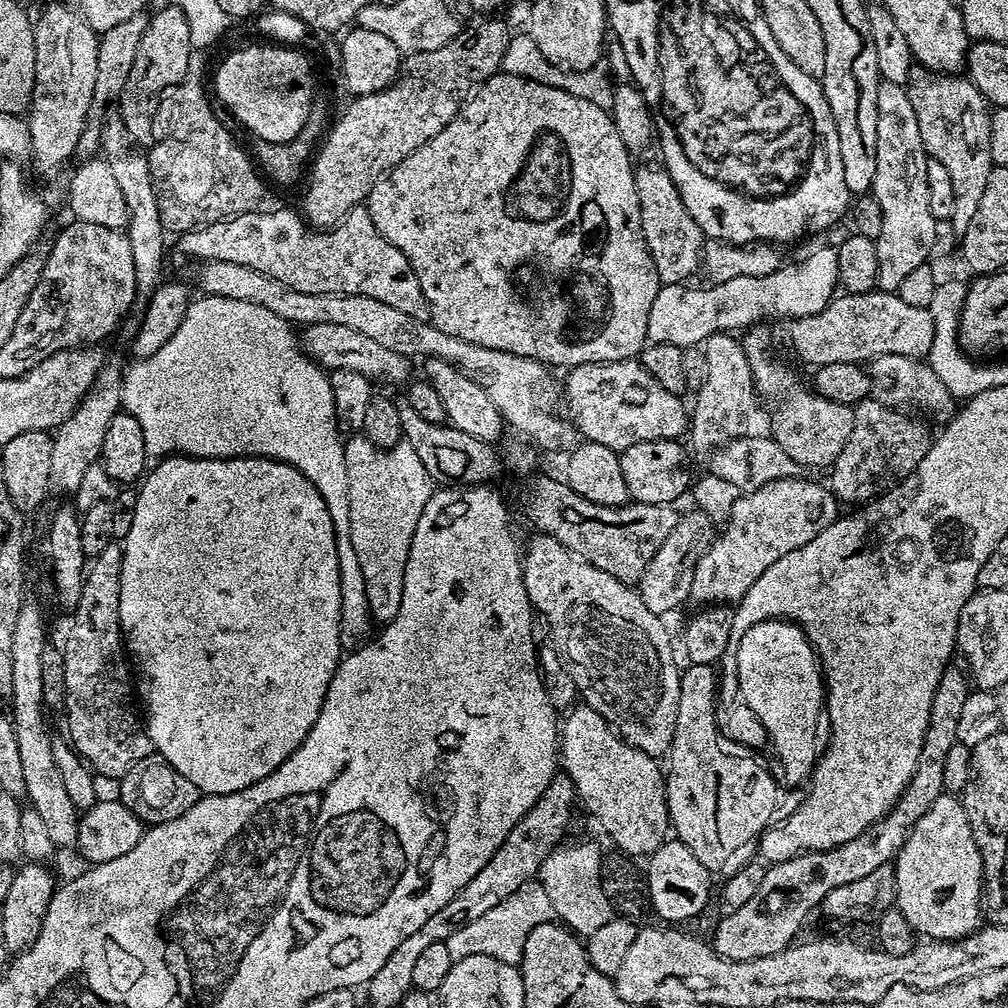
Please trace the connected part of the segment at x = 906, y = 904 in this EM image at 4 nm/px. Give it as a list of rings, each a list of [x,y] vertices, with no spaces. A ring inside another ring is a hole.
[[[943,794],[915,825],[906,832],[904,845],[894,859],[896,873],[895,907],[910,922],[912,931],[929,940],[958,940],[970,935],[982,924],[984,867],[978,846],[972,837],[963,803],[955,795]]]

